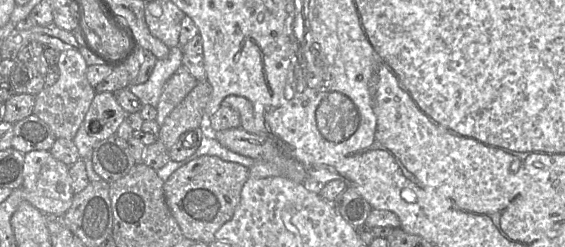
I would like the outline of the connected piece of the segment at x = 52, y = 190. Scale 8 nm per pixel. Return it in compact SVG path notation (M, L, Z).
M31 151L24 157L24 179L20 188L25 192L25 200L45 215L64 216L74 196L70 185L69 166L54 158L49 151Z

